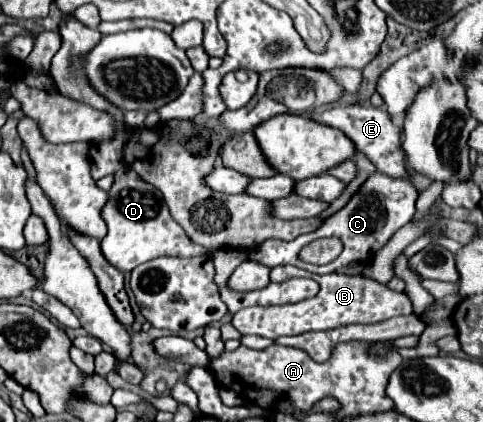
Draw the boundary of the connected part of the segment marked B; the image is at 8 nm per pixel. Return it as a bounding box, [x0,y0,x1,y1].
[233,265,413,339]

